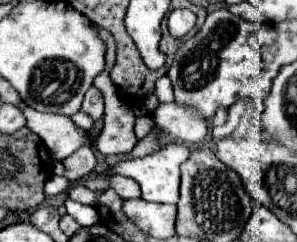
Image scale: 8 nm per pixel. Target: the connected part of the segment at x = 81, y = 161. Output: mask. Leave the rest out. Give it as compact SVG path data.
M91 142L81 146L75 154L67 156L63 160L63 164L65 164L65 178L69 178L71 182L85 180L85 178L93 176L95 166L97 166L97 158L95 158L95 152L91 148Z

